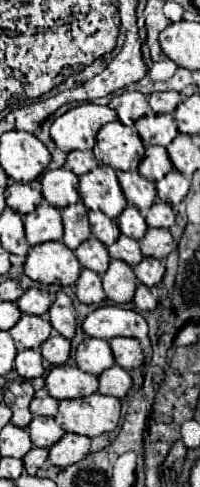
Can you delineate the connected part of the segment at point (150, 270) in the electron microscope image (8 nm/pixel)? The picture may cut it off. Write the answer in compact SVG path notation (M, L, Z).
M152 257L142 259L142 261L134 267L136 279L138 279L142 285L146 285L146 287L158 285L158 283L162 281L162 277L164 277L164 271L166 271L166 269L164 269L162 261L160 261L160 259L152 259Z

